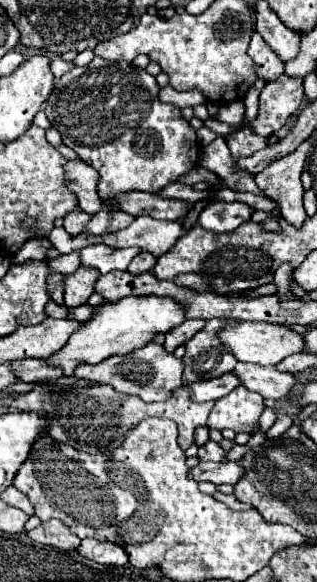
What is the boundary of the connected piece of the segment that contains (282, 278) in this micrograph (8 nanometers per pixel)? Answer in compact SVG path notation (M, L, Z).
M281 265L281 267L275 271L275 285L279 287L279 293L277 293L277 295L281 295L281 297L295 297L295 295L291 293L291 287L289 287L291 277L293 277L293 271L291 271L289 265Z

